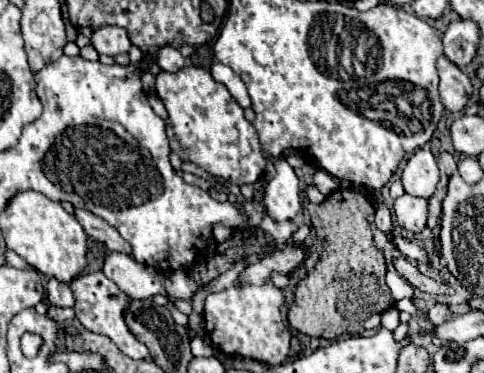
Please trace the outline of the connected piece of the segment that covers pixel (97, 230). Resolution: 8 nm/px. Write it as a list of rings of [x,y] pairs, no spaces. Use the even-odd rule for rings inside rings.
[[[75,210],[75,218],[79,220],[79,224],[83,226],[83,230],[87,232],[87,236],[103,242],[109,250],[115,252],[123,252],[127,256],[131,256],[131,246],[121,238],[121,234],[109,226],[105,220],[101,220],[99,216],[87,212],[87,210]]]

